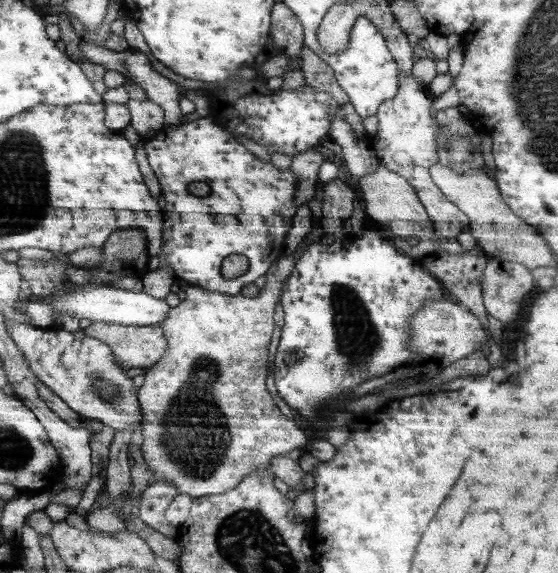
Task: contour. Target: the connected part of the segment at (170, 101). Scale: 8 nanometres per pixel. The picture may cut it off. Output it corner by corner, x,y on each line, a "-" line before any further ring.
83,41
81,43
81,53
93,61
93,63
99,63
103,67
107,67
109,71
119,71
123,75
127,75
135,85
139,85
151,101
159,103
161,107
165,107
165,127
181,127
187,123
187,115
181,113
181,107
179,107
179,99
183,97
183,87
179,87
175,81
171,81
169,77
165,77
163,73
159,73
153,65
151,65
151,59
143,53
143,51
135,51
135,49
127,49
127,51
113,51
113,49
105,49
105,47
99,47
99,45
93,45
89,41

